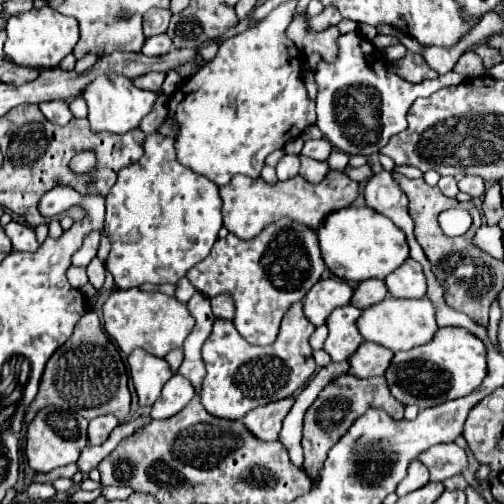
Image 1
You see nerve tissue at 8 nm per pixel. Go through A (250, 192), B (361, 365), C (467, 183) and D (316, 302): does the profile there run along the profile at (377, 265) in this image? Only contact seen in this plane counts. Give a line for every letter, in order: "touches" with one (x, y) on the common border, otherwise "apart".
A: touches (330, 213)
B: apart
C: apart
D: touches (340, 277)

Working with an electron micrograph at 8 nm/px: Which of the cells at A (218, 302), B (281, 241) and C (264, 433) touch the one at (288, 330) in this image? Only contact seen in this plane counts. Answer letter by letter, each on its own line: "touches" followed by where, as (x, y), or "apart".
A: touches (223, 318)
B: touches (277, 332)
C: touches (267, 403)

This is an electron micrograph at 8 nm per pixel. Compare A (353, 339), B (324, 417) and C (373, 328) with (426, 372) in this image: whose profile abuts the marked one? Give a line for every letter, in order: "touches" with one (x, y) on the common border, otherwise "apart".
A: apart
B: touches (391, 392)
C: touches (419, 345)

